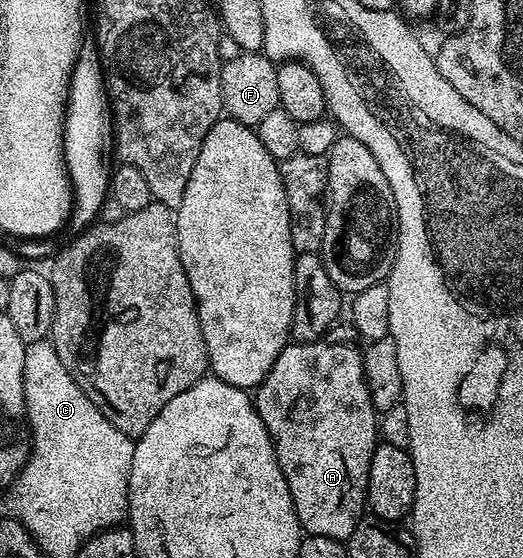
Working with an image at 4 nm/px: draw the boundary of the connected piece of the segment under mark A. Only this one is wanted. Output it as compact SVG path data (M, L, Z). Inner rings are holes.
M328 341L292 342L285 346L284 351L278 356L278 360L274 360L274 368L270 368L270 372L256 387L254 401L258 416L262 416L268 429L268 435L275 441L278 464L282 468L282 476L286 476L286 484L290 488L290 496L294 500L294 508L300 521L301 531L308 536L326 536L335 542L344 542L352 535L366 510L370 460L378 445L378 411L372 402L372 392L368 388L368 377L364 374L364 356L361 347L351 346L348 342Z

